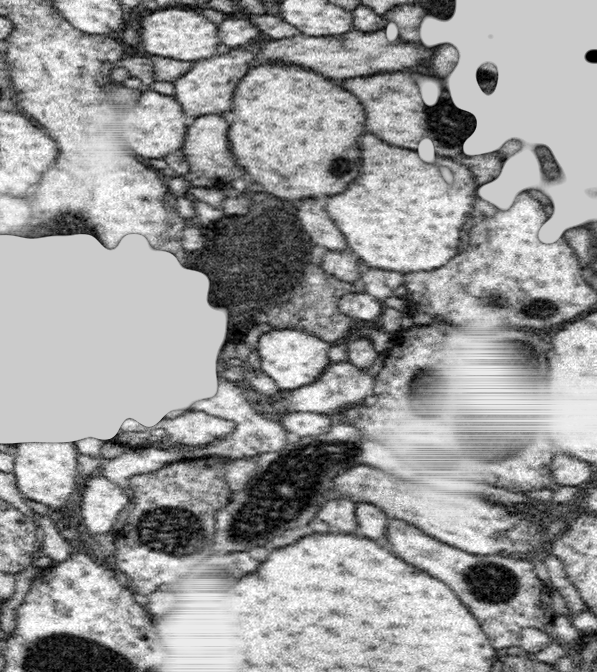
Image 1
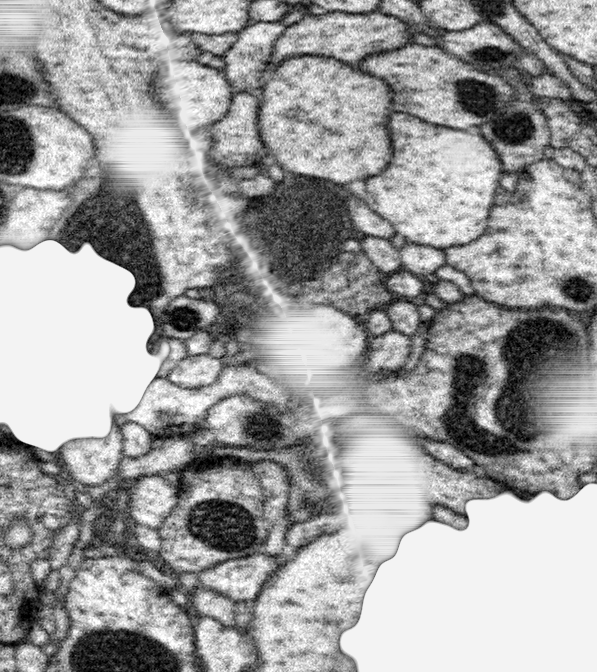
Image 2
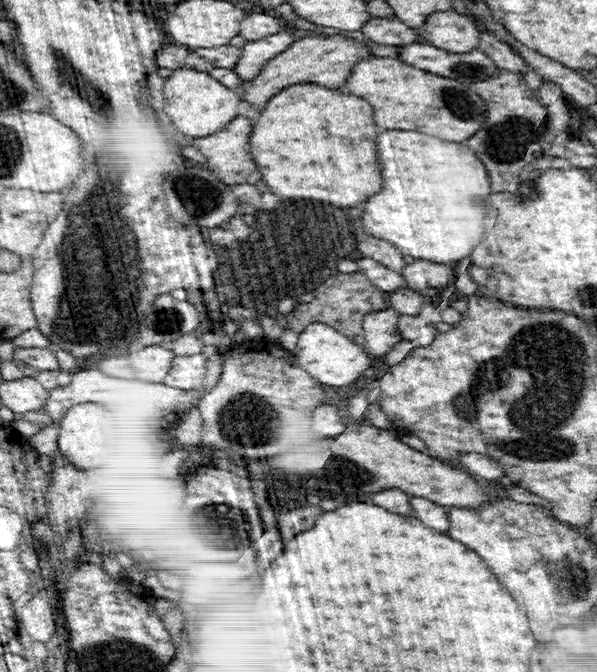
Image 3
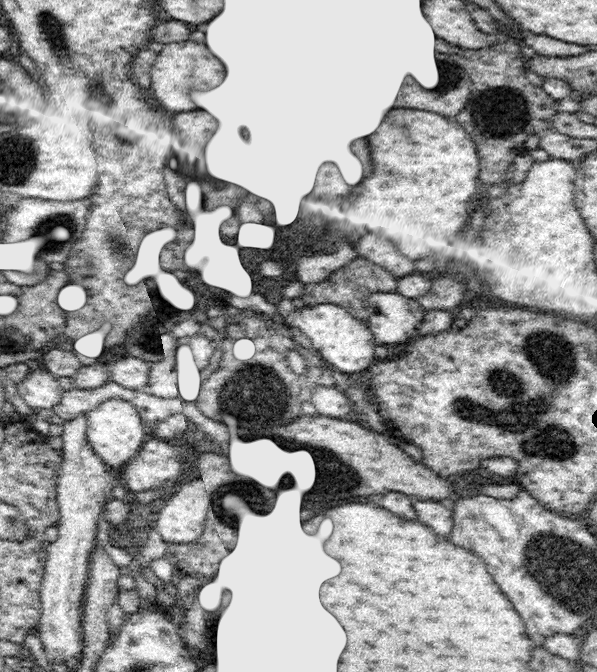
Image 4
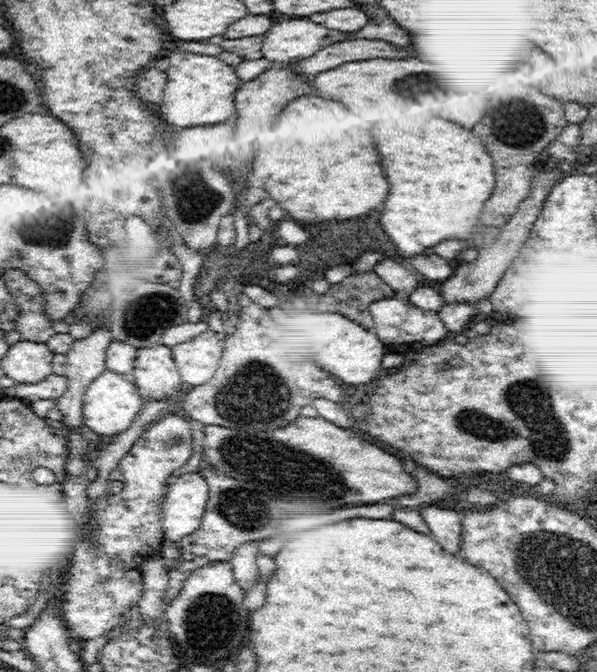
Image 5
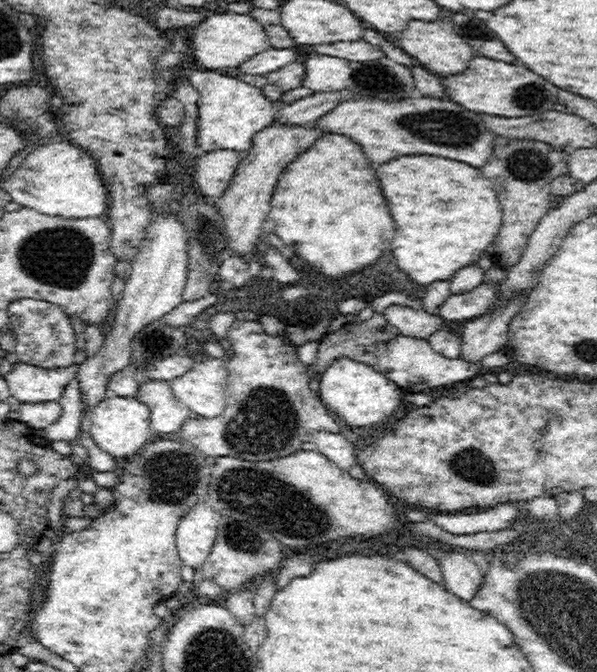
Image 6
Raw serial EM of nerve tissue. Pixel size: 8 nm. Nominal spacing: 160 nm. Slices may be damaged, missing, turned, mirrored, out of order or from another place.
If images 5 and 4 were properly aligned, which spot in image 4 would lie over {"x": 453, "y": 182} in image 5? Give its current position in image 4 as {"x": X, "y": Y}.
{"x": 434, "y": 169}

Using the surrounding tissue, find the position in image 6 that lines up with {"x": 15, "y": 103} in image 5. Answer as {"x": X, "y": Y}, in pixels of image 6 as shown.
{"x": 39, "y": 128}

